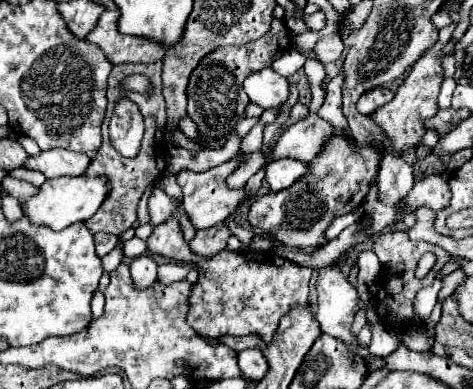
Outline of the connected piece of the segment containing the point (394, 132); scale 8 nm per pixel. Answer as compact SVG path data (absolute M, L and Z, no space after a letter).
M451 24L447 27L444 27L439 31L438 42L436 46L426 54L422 56L416 64L414 64L414 72L410 70L410 76L402 82L402 86L398 88L396 96L392 98L392 102L388 102L386 106L378 108L376 112L372 112L372 120L376 126L380 126L380 130L388 136L394 152L398 156L402 156L406 150L410 148L416 148L424 136L424 122L428 118L432 118L436 112L438 112L438 92L440 92L440 84L442 84L442 66L440 66L440 56L442 56L442 48L444 44L447 44L451 38L452 32L455 29L455 25Z

